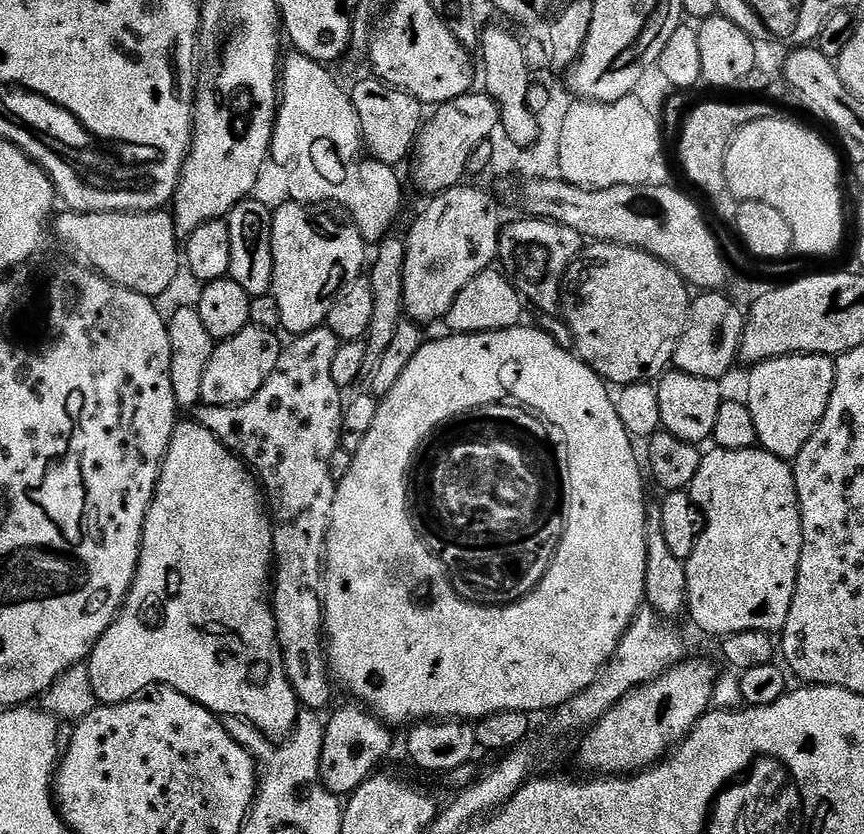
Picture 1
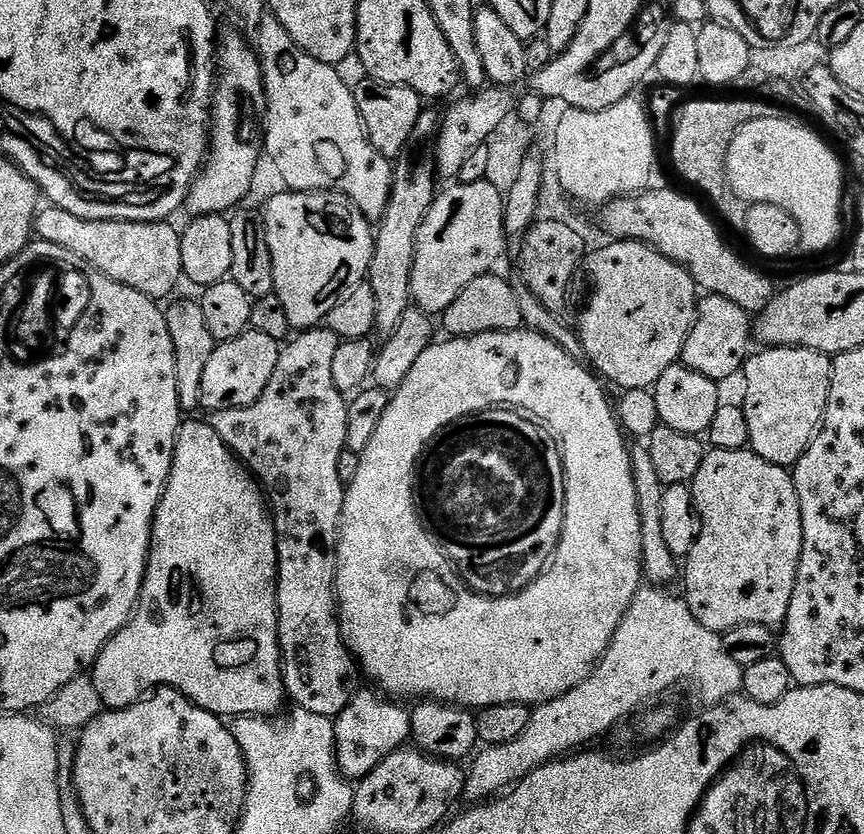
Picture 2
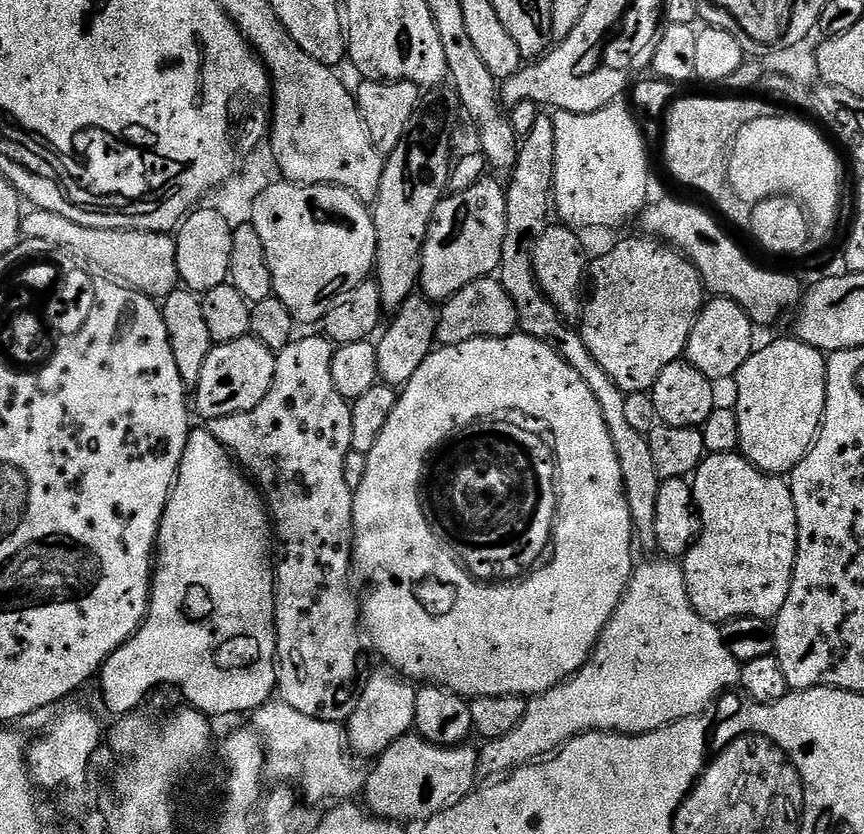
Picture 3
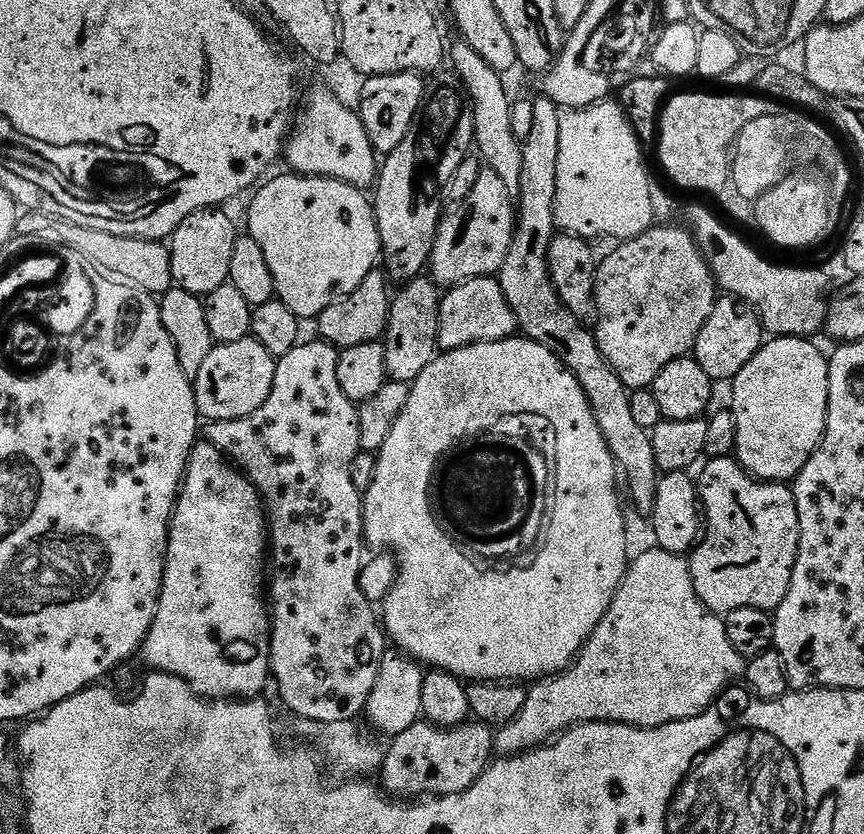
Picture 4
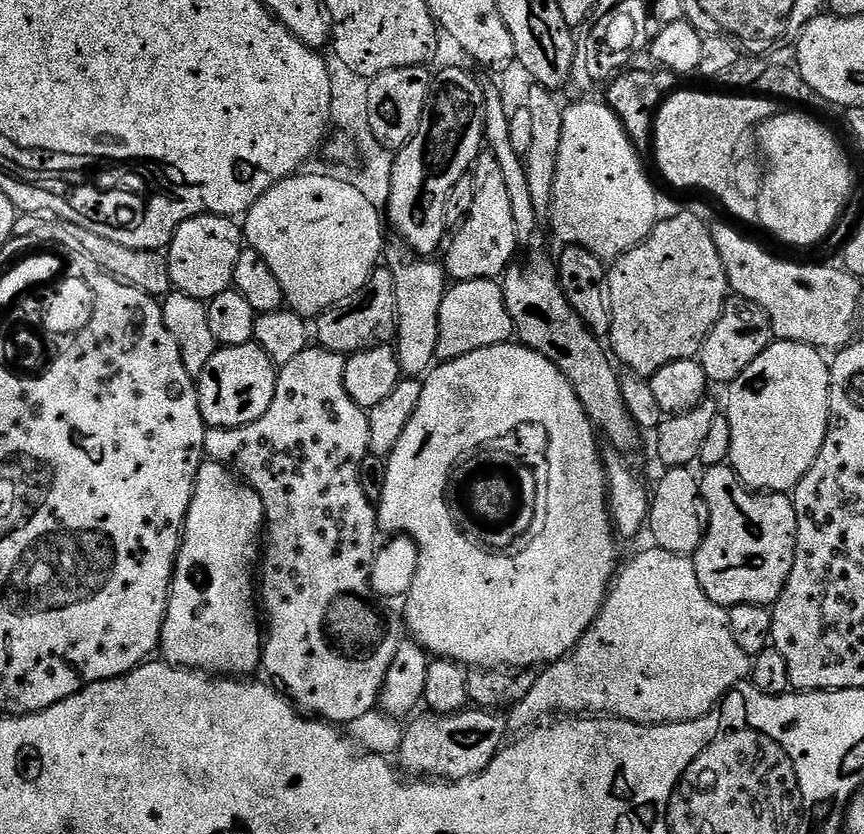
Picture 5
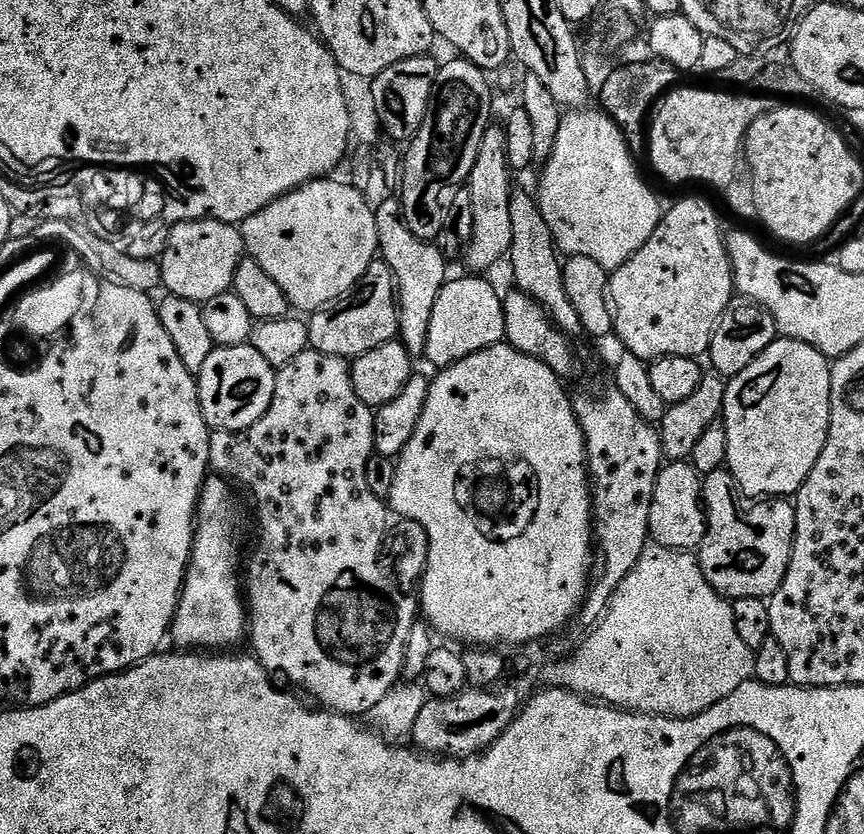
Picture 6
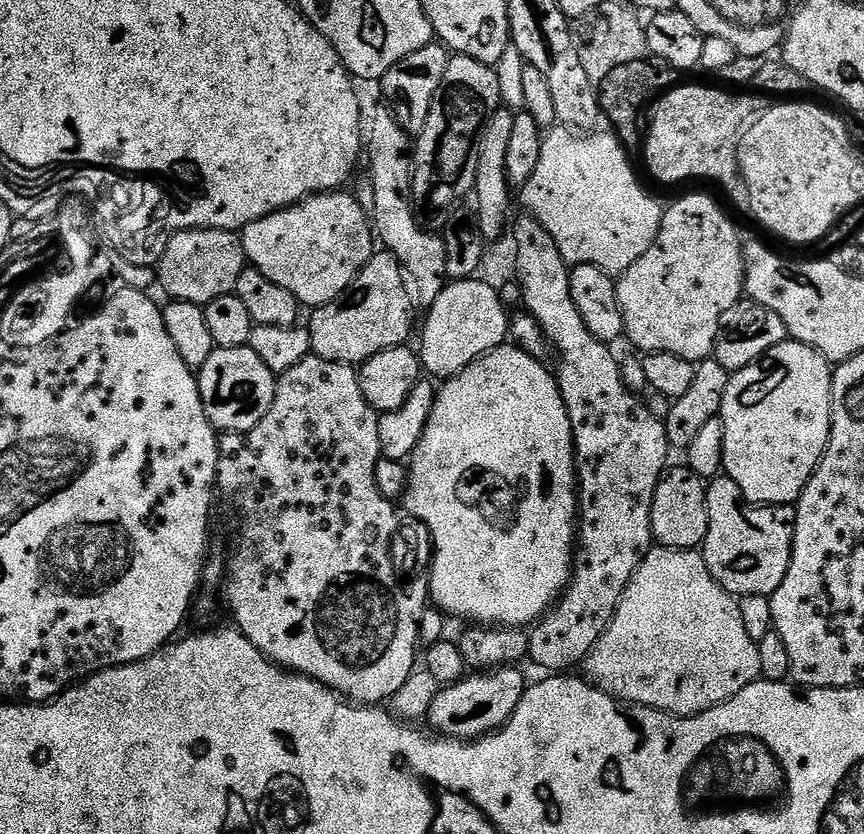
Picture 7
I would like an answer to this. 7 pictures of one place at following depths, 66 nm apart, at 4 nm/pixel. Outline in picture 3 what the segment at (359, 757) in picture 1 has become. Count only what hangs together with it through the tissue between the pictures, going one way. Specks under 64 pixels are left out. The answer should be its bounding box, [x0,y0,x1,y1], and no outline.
[346,670,417,760]

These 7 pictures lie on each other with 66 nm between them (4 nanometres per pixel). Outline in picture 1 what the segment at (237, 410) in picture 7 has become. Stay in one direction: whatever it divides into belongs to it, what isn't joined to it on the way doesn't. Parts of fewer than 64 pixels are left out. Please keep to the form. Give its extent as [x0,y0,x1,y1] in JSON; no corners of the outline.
[201,326,282,406]

